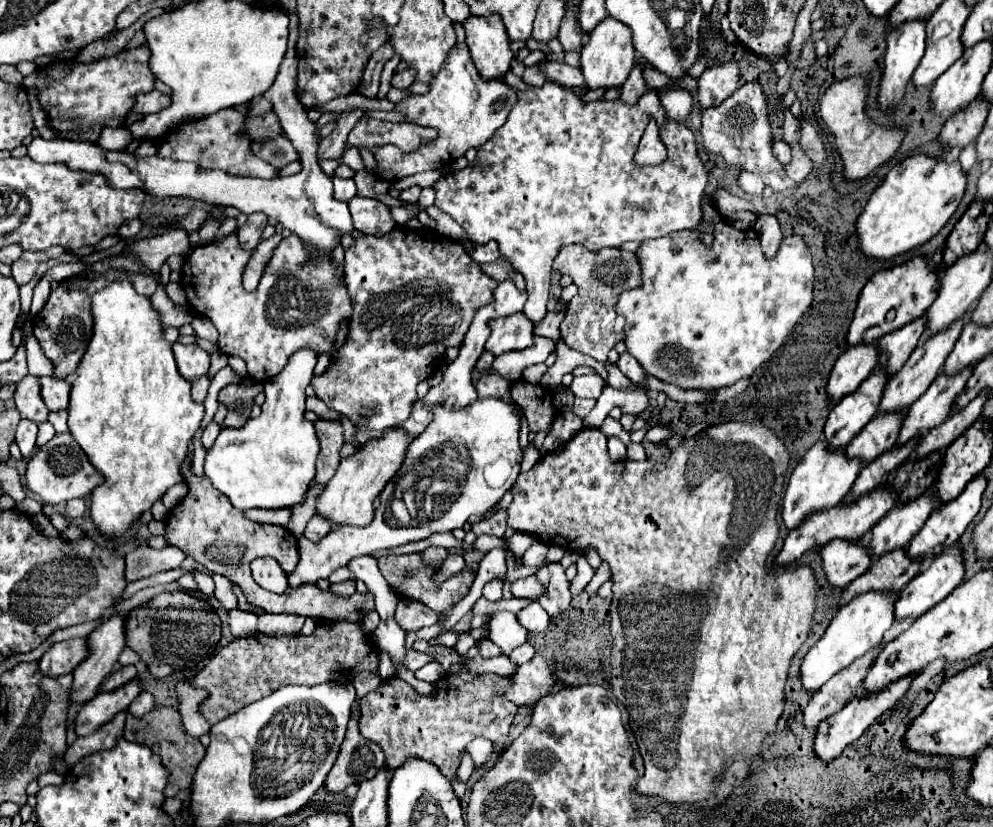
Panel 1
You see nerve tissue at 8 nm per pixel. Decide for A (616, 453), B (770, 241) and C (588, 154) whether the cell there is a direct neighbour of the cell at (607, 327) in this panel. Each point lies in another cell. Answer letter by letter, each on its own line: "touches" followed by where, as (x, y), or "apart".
A: apart
B: apart
C: touches (583, 246)

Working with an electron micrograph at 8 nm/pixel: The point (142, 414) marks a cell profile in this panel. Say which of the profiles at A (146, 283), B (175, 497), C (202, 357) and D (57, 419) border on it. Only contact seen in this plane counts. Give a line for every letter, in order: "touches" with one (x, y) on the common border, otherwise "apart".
A: touches (134, 288)
B: touches (170, 488)
C: touches (176, 365)
D: touches (67, 419)

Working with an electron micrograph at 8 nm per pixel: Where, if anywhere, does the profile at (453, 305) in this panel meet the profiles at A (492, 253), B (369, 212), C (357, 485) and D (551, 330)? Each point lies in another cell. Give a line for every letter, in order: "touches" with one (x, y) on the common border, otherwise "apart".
A: touches (473, 259)
B: touches (382, 234)
C: touches (392, 426)
D: apart

